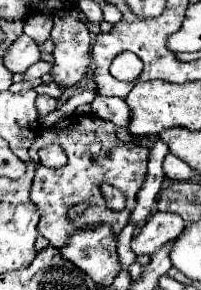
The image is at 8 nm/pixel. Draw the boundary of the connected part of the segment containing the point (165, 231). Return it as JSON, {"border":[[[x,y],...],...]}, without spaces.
{"border":[[[154,213],[146,225],[134,235],[132,239],[132,251],[136,255],[152,255],[156,253],[164,243],[176,239],[182,229],[184,221],[176,213]]]}

